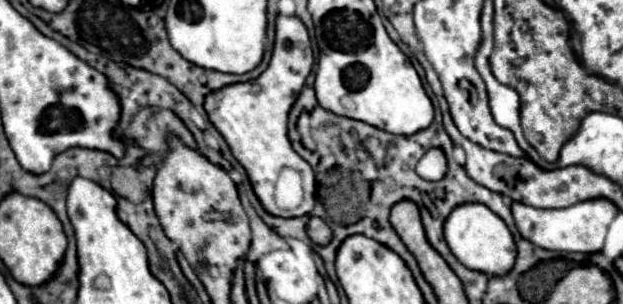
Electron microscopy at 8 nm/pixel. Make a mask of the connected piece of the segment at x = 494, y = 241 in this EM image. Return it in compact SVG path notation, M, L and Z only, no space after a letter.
M464 203L452 209L444 221L444 239L454 257L468 269L482 271L486 275L504 275L516 261L516 245L506 223L482 203Z

